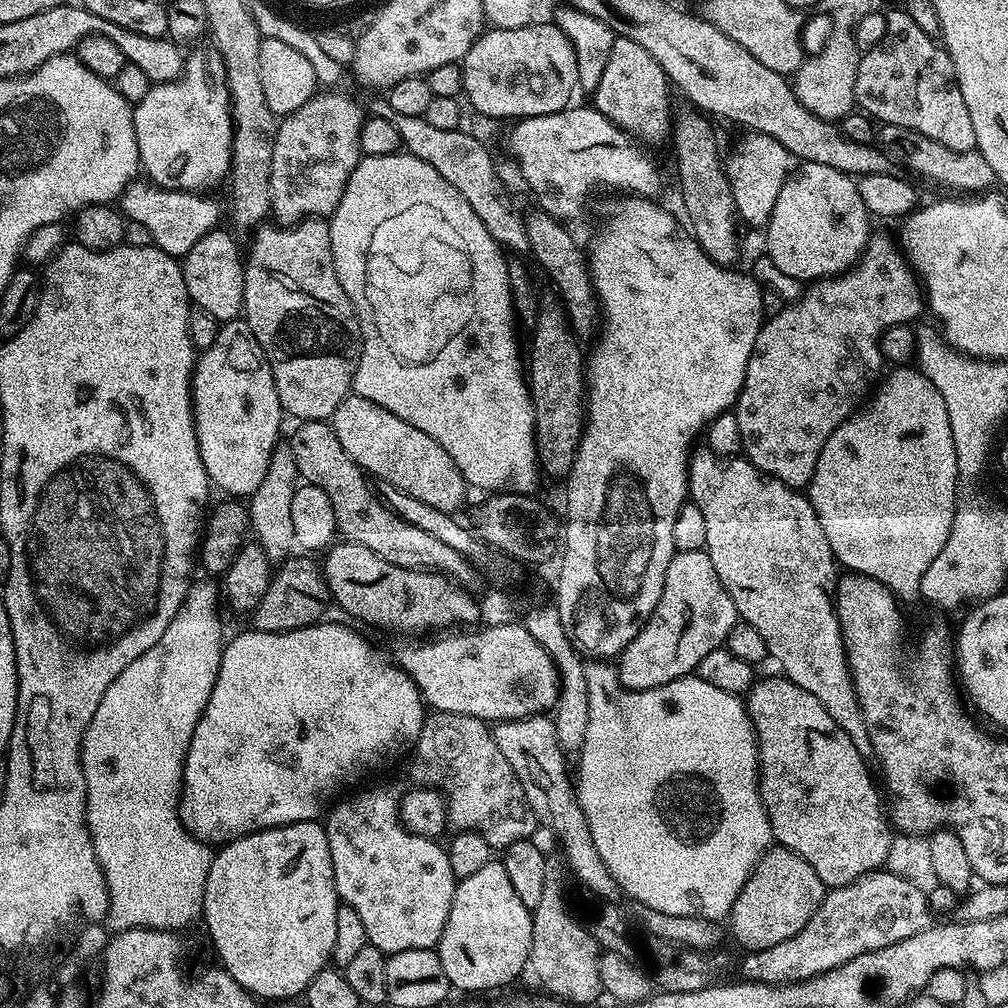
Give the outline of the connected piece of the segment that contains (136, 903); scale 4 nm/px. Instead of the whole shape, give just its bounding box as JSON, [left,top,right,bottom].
[80,579,226,932]

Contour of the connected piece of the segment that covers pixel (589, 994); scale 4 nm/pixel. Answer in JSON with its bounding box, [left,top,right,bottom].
[528,855,602,1004]

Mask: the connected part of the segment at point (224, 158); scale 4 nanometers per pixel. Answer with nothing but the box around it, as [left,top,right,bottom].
[132,46,232,193]

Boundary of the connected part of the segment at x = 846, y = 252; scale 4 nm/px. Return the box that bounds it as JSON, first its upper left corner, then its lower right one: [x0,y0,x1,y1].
[766,163,869,282]

